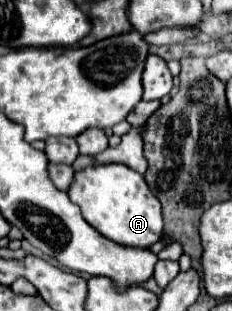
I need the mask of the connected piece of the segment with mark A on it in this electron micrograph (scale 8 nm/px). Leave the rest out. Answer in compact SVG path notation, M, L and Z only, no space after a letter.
M99 164L77 170L69 188L71 202L79 204L83 218L109 240L133 248L149 248L163 236L163 214L159 200L151 194L145 178L125 164Z

